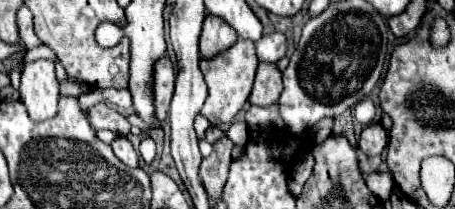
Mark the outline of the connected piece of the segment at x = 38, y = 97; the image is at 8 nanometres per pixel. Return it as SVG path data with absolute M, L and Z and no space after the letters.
M50 59L26 63L18 91L20 101L28 107L28 115L34 121L46 121L54 117L60 99L58 81L54 77L54 63Z

